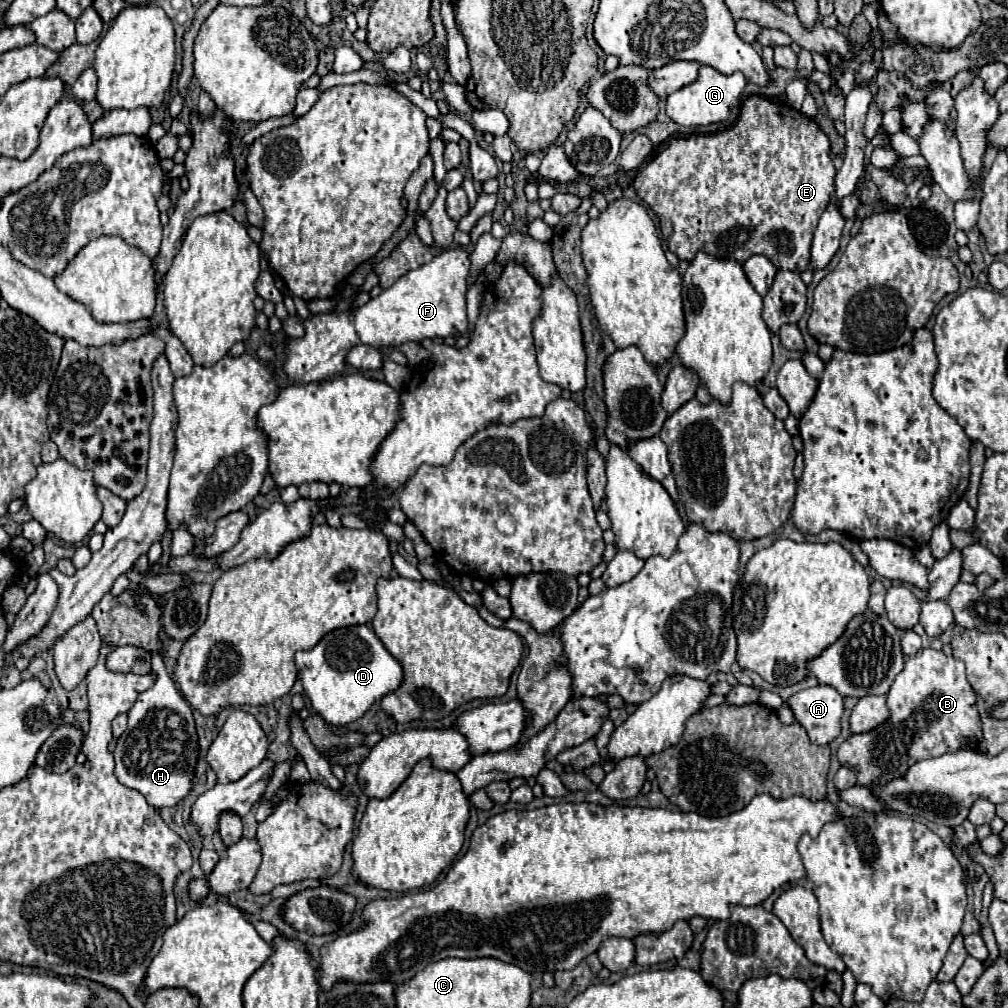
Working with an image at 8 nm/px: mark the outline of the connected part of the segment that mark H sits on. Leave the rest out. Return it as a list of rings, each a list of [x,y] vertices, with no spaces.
[[[153,655],[151,663],[153,663],[153,675],[157,679],[155,679],[153,687],[147,689],[145,693],[141,693],[139,699],[135,701],[135,705],[131,707],[129,725],[127,725],[125,733],[117,739],[117,747],[115,747],[113,755],[115,755],[115,775],[119,779],[119,783],[123,783],[129,789],[139,791],[147,799],[149,805],[153,805],[155,809],[161,809],[161,807],[177,805],[189,793],[199,751],[197,751],[197,733],[195,733],[191,707],[181,697],[175,683],[171,681],[171,677],[167,675],[163,659]]]

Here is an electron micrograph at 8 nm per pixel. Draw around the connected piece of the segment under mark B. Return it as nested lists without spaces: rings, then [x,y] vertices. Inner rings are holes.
[[[921,649],[909,657],[887,693],[887,705],[891,717],[883,725],[869,733],[851,735],[837,751],[841,765],[857,773],[857,785],[885,785],[921,759],[955,753],[967,737],[973,747],[981,739],[981,719],[975,693],[967,681],[965,663],[943,651]]]

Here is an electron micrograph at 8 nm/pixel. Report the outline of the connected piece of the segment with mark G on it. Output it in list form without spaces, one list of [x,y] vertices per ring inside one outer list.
[[[703,65],[699,69],[697,81],[691,85],[685,85],[683,89],[671,93],[667,97],[667,115],[683,127],[699,127],[699,125],[711,125],[717,121],[725,121],[735,105],[739,105],[739,97],[743,93],[743,87],[747,85],[747,79],[743,73],[723,75],[715,71],[709,65]]]

